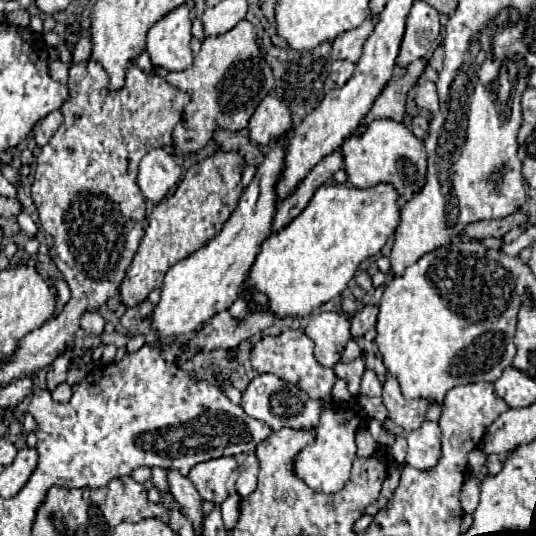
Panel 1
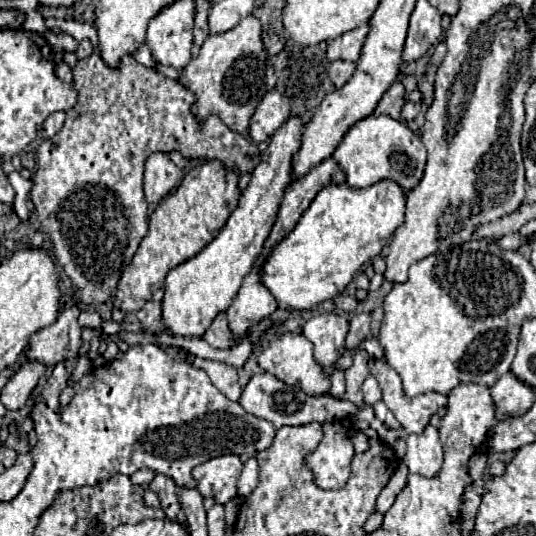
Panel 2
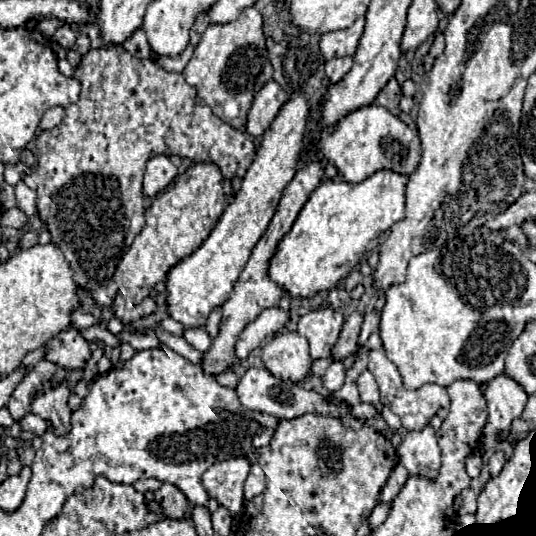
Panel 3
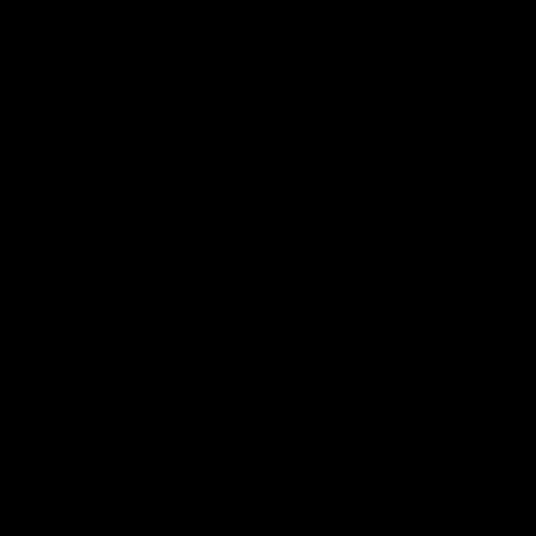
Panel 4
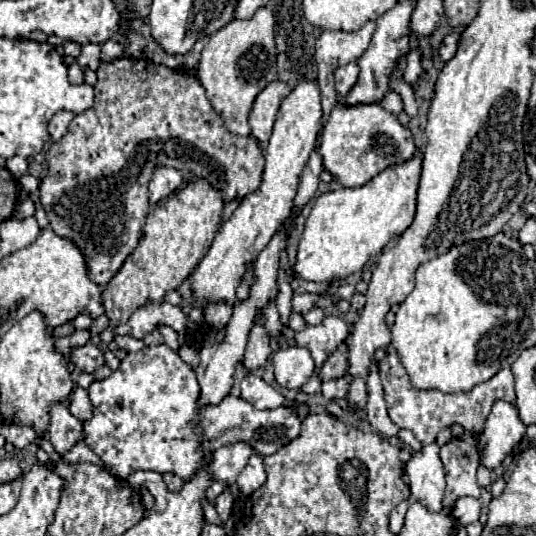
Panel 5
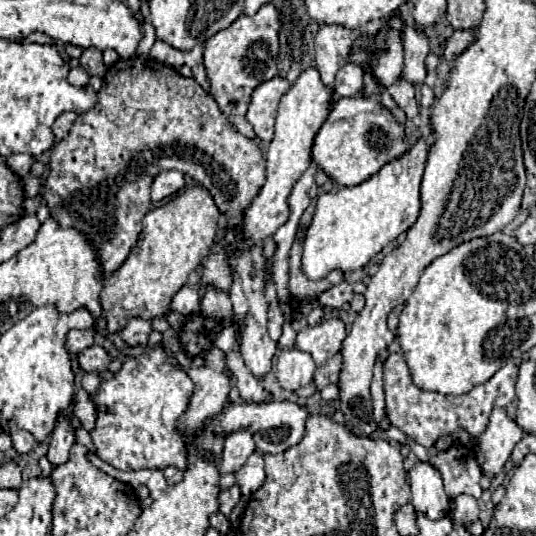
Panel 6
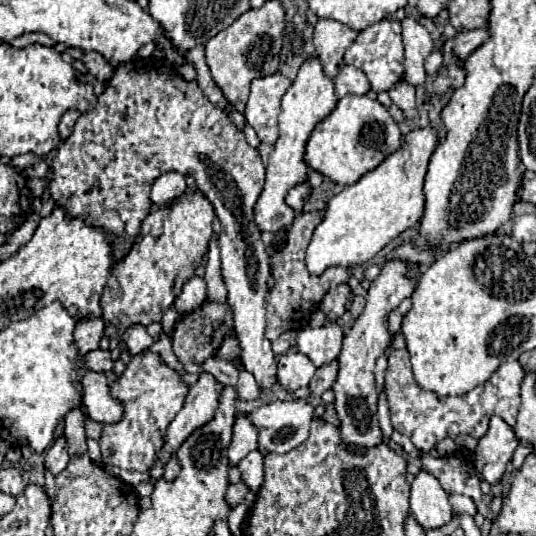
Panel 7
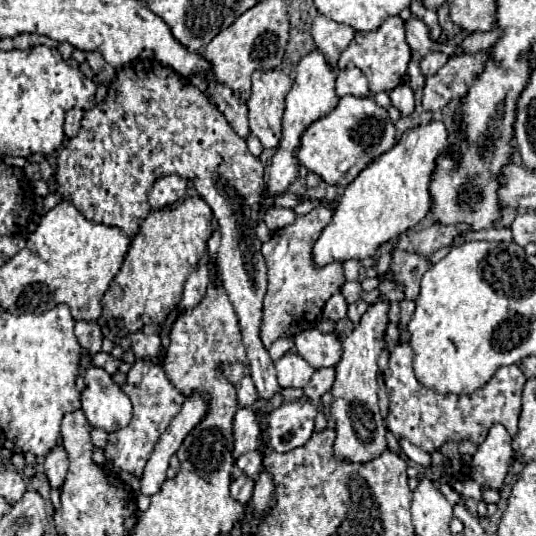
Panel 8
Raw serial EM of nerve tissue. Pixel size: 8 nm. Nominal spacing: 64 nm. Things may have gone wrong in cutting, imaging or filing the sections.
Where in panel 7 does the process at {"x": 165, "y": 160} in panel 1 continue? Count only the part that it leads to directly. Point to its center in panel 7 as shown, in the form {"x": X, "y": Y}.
{"x": 168, "y": 187}

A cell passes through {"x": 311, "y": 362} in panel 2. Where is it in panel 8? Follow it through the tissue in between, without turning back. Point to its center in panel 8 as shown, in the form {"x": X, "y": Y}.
{"x": 294, "y": 372}

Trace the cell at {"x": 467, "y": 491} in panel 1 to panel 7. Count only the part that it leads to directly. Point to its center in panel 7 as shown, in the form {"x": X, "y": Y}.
{"x": 463, "y": 505}

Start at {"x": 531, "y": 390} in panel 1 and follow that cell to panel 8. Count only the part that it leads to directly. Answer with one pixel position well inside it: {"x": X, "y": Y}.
{"x": 492, "y": 459}

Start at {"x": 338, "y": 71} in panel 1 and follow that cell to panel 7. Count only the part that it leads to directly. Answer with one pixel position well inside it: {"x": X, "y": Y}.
{"x": 349, "y": 80}

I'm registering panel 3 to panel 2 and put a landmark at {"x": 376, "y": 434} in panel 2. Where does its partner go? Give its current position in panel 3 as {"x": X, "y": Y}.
{"x": 372, "y": 428}

